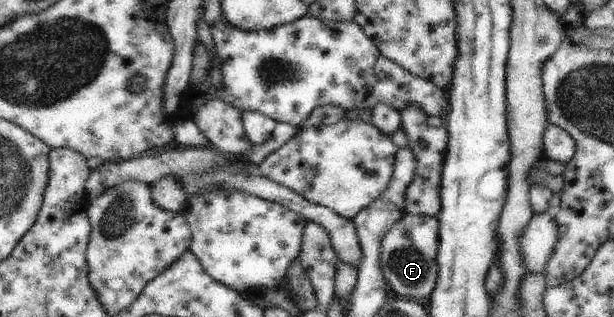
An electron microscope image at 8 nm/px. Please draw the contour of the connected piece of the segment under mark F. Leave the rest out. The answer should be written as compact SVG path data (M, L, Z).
M404 214L381 241L380 267L392 297L426 299L434 291L439 274L439 219L437 216Z

